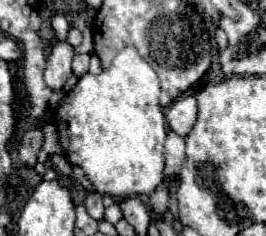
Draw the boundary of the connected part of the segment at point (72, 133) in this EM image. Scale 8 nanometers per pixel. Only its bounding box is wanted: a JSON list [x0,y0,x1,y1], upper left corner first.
[55,46,167,198]

